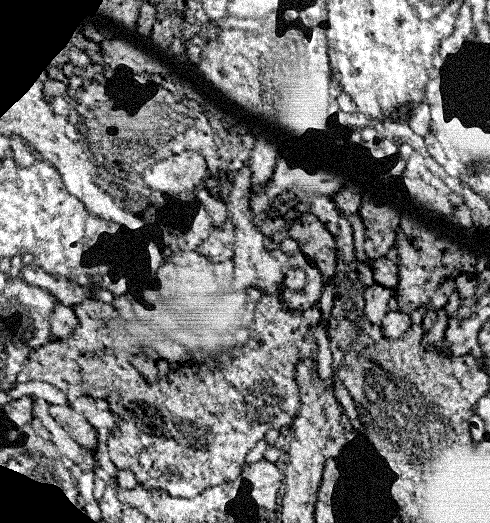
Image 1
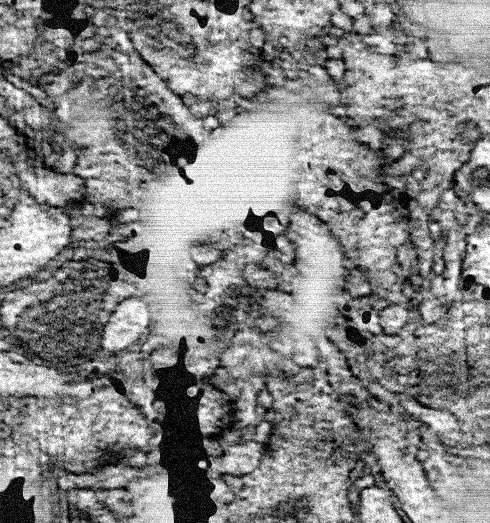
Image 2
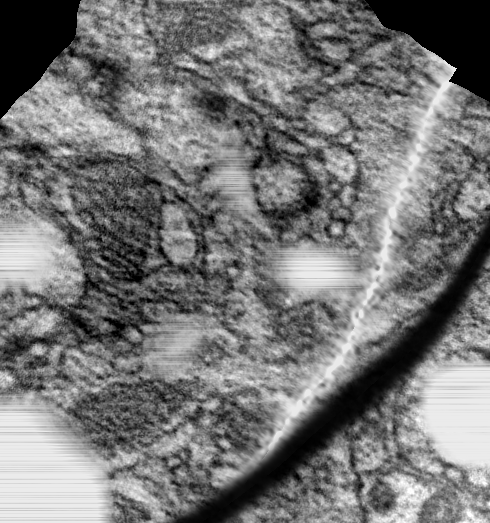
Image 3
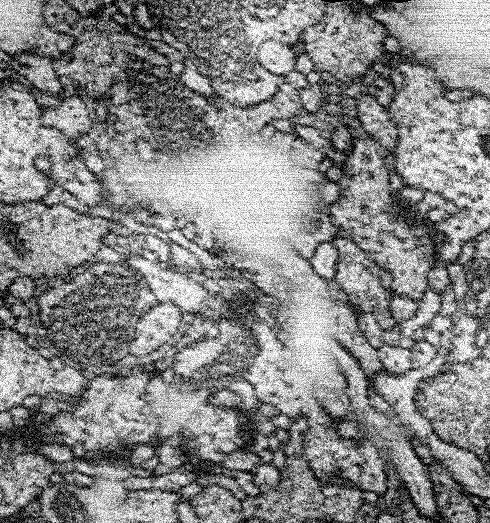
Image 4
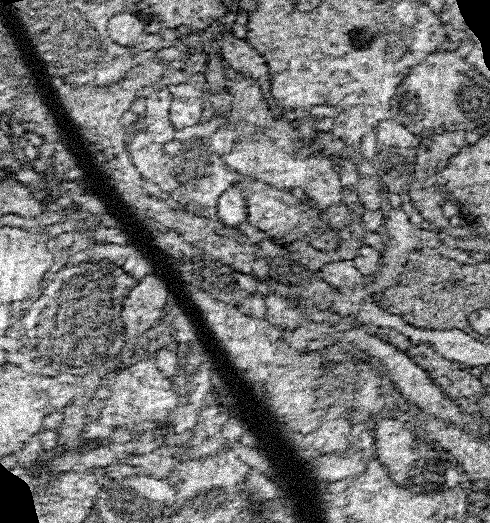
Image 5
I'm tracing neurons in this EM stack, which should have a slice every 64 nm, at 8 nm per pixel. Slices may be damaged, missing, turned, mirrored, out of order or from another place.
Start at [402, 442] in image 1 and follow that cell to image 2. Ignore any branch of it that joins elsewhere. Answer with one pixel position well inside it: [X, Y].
[454, 364]

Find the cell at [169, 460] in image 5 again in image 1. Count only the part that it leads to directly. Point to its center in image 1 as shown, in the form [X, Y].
[64, 322]

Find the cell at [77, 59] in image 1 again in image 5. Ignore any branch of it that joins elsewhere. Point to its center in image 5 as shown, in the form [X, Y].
[1, 318]

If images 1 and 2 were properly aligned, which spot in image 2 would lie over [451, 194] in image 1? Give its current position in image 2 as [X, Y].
[349, 120]

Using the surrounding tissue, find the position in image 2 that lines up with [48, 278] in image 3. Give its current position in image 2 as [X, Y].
[33, 226]

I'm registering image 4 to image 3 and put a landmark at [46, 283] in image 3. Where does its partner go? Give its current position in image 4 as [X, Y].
[70, 222]

